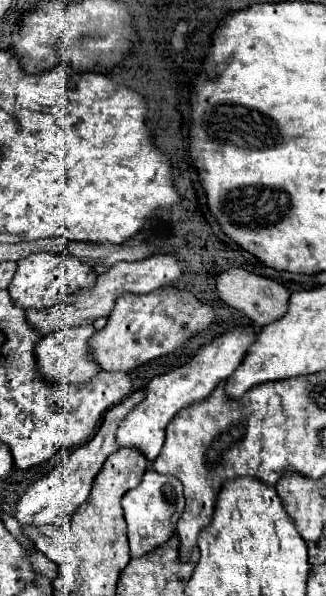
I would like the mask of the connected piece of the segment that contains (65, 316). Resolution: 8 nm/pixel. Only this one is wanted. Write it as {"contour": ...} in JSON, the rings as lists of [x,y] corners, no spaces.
{"contour":[[[150,256],[144,260],[136,260],[136,262],[118,262],[108,272],[98,276],[94,292],[92,292],[92,288],[80,290],[80,292],[68,296],[64,304],[54,306],[50,310],[26,310],[26,320],[44,338],[56,330],[84,326],[84,324],[98,320],[100,316],[108,316],[114,308],[116,298],[120,298],[122,294],[148,294],[152,290],[180,278],[182,274],[184,274],[184,266],[172,256]]]}

